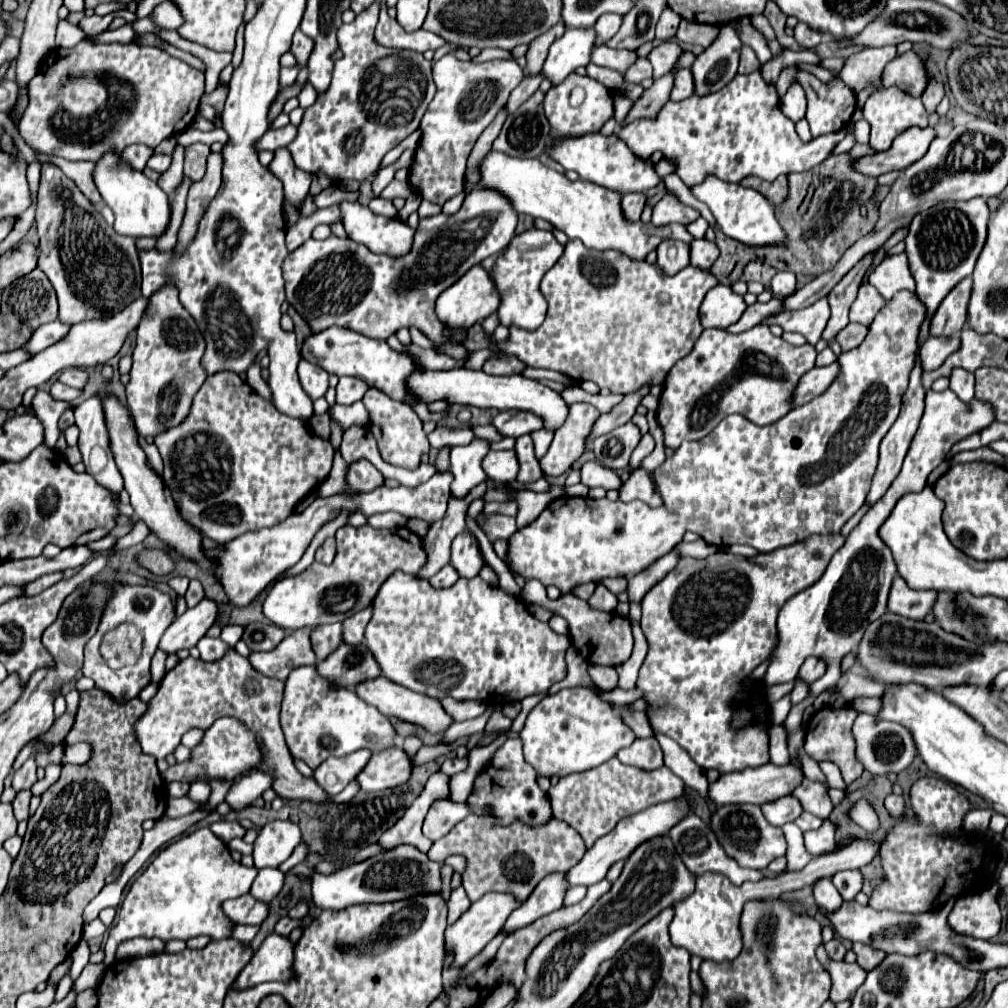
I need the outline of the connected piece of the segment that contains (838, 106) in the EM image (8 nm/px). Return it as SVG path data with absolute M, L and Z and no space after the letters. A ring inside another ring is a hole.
M784 67L780 71L780 77L776 81L776 91L780 95L784 95L784 81L796 81L798 85L802 85L802 89L806 91L806 99L808 99L808 111L806 111L806 121L810 123L810 131L812 137L820 137L824 133L836 133L842 131L848 123L850 117L856 109L856 93L852 93L852 89L848 89L838 77L834 77L830 83L822 83L820 79L816 79L810 73L802 73L798 69L792 71L792 67Z

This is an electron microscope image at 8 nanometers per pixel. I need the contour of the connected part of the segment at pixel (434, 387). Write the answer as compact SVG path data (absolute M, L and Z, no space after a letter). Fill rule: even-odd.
M464 367L450 369L450 371L422 369L422 371L414 371L406 379L406 389L410 395L418 397L426 405L446 399L450 405L458 403L458 405L472 405L472 407L498 409L498 411L506 411L506 409L530 411L530 413L540 415L544 419L544 427L550 431L556 431L560 427L560 423L564 423L564 419L568 417L568 405L556 391L552 391L550 387L546 387L538 381L526 379L522 375L494 377L484 371L472 371L472 369L464 369Z

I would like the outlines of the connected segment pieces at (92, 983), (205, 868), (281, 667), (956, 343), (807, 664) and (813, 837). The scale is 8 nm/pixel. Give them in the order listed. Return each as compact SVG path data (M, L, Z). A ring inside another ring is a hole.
M88 963L88 965L84 967L84 971L80 973L80 977L74 981L74 989L76 989L78 993L84 991L84 989L96 989L98 983L102 981L104 971L106 971L106 965L104 965L104 963L98 963L98 965Z
M208 827L198 829L190 835L160 849L142 875L134 879L130 891L118 911L118 921L108 931L104 963L110 965L116 957L120 943L134 937L158 937L168 939L190 939L208 935L210 939L228 939L234 923L224 915L222 903L246 895L256 877L256 869L248 869L234 861L231 851Z
M302 627L294 635L286 635L282 643L268 653L250 653L248 659L252 667L268 677L284 681L292 669L300 665L314 665L316 653L310 641L310 633L314 629L316 627Z
M960 335L950 337L932 337L920 349L920 359L924 363L924 371L932 371L944 363L948 355L960 349Z
M808 657L808 659L802 663L796 681L804 681L804 683L810 685L810 683L814 683L816 679L820 679L820 677L824 675L824 671L826 671L826 663L824 663L822 659Z
M826 819L826 823L816 829L816 831L806 831L804 833L804 847L806 851L816 857L816 855L824 855L824 853L834 853L838 847L836 847L836 839L834 839L834 831L836 831L836 825L830 823Z

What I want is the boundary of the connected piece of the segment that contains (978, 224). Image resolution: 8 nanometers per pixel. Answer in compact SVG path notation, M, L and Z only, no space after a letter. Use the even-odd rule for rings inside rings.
M976 197L964 203L938 203L928 211L922 211L912 219L906 243L906 255L910 261L912 275L916 279L916 293L926 309L926 319L920 325L918 349L930 337L930 319L936 313L942 299L956 287L964 277L972 275L974 263L986 241L988 225L988 205L984 199Z

